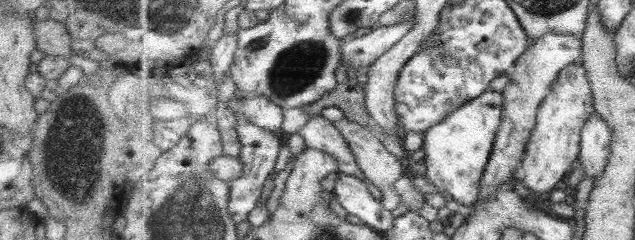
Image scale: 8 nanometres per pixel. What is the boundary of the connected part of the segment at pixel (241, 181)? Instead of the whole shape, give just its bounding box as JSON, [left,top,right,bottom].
[228,111,285,224]

